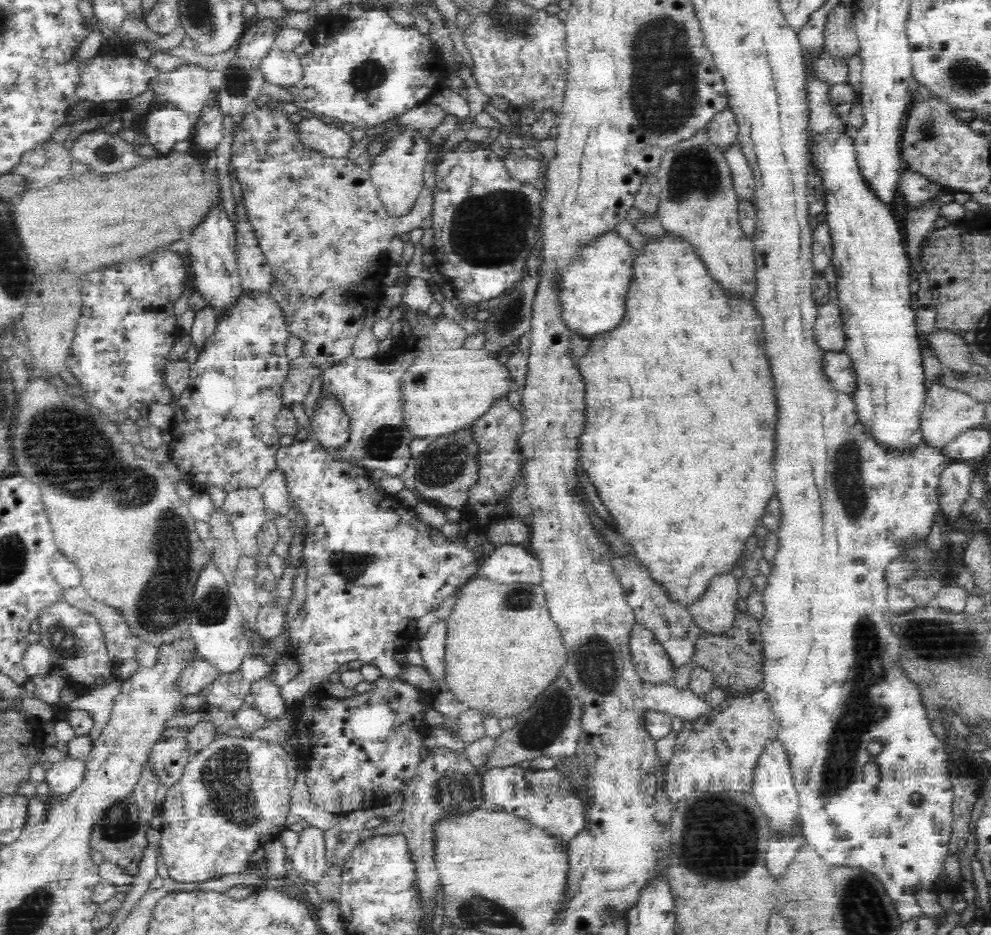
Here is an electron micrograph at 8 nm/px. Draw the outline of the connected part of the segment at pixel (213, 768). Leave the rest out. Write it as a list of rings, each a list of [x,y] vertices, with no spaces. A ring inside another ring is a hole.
[[[220,734],[215,737],[208,746],[204,746],[202,750],[192,753],[188,756],[188,760],[184,762],[184,768],[181,770],[181,776],[170,785],[167,789],[167,795],[162,804],[162,811],[157,816],[156,824],[160,831],[160,855],[165,860],[168,868],[168,873],[176,884],[181,883],[203,883],[216,876],[227,874],[244,873],[253,865],[248,863],[247,857],[253,852],[256,852],[263,844],[268,841],[277,840],[278,835],[287,830],[286,816],[291,812],[291,798],[294,785],[297,783],[298,770],[296,769],[294,755],[284,751],[282,745],[278,742],[260,740],[253,737],[228,737]]]

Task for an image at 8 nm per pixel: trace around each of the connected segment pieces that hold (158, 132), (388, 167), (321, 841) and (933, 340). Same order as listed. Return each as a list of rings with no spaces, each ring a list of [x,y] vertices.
[[[173,103],[154,111],[148,111],[145,132],[149,143],[160,154],[168,154],[182,140],[189,140],[197,116],[180,110]]]
[[[410,127],[401,130],[390,141],[383,143],[382,150],[374,157],[368,174],[379,194],[380,200],[382,200],[388,214],[392,217],[410,214],[414,202],[419,198],[420,191],[424,188],[422,175],[426,154],[430,149],[430,139]]]
[[[309,824],[298,832],[299,841],[291,851],[293,867],[304,880],[317,884],[328,867],[325,832],[315,824]]]
[[[934,328],[928,340],[942,367],[958,372],[970,371],[973,358],[969,344],[958,330]]]

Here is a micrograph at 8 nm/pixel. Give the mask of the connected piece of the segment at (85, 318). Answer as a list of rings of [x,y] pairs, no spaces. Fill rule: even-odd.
[[[158,248],[154,250],[152,254],[148,256],[142,256],[142,258],[128,259],[122,263],[114,263],[114,266],[110,268],[104,268],[104,270],[95,270],[94,272],[83,274],[78,277],[78,286],[80,287],[81,294],[81,315],[77,322],[76,329],[76,342],[72,346],[72,354],[68,354],[68,370],[84,384],[84,388],[88,390],[88,403],[96,405],[105,416],[108,416],[114,424],[120,419],[124,420],[125,413],[129,407],[136,402],[144,403],[145,407],[150,407],[155,404],[162,404],[163,406],[170,406],[172,402],[176,400],[176,395],[171,392],[171,387],[164,383],[165,364],[167,363],[168,354],[174,346],[171,342],[172,334],[176,332],[176,321],[174,315],[174,303],[183,291],[184,280],[186,278],[186,270],[183,258],[176,256],[174,252],[170,252],[168,248]]]

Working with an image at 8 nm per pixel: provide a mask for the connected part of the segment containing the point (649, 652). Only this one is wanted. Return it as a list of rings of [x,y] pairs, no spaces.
[[[634,620],[625,644],[628,645],[634,671],[642,681],[664,683],[672,680],[674,670],[670,669],[668,655],[651,630]]]

